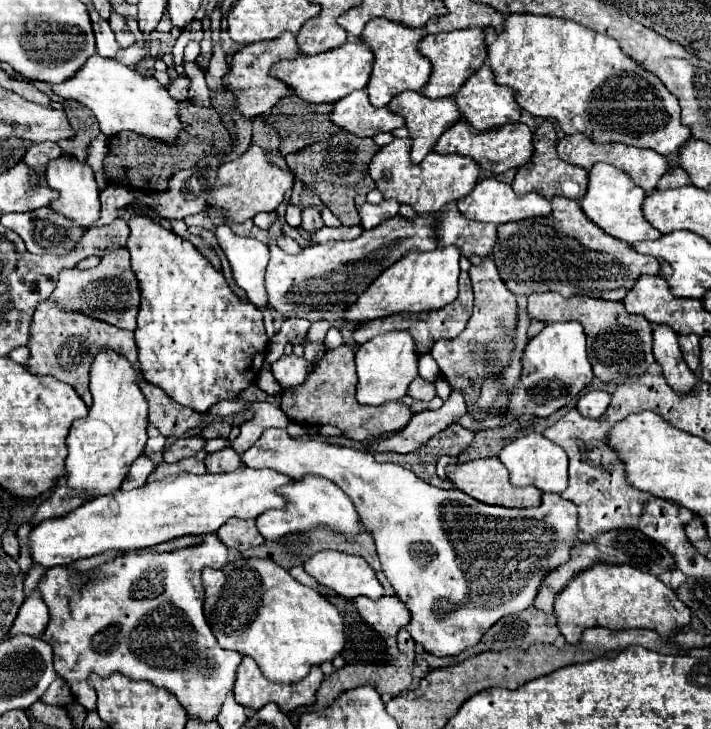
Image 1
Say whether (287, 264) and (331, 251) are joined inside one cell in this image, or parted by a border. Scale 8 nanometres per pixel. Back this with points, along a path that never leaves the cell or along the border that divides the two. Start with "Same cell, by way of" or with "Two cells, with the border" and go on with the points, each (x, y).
Same cell, by way of (313, 272)

